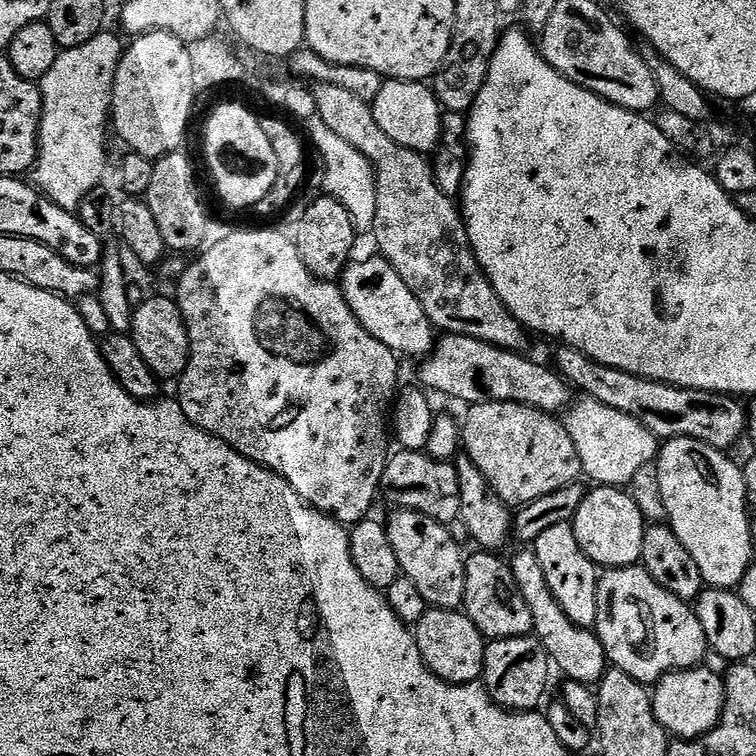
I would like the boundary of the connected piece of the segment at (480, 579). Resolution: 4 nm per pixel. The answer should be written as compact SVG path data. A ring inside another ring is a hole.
M476 550L467 557L466 563L466 594L464 595L463 611L468 613L474 624L489 640L514 638L529 635L535 629L534 614L518 586L512 573L511 563L499 560L499 555L488 550Z

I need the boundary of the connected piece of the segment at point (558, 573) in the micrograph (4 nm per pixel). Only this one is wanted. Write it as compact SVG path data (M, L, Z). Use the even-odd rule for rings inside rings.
M571 523L552 526L534 542L534 551L540 569L547 578L548 585L560 605L566 610L566 614L580 628L592 628L595 620L599 621L602 616L602 572L601 569L584 552L578 538L576 529Z

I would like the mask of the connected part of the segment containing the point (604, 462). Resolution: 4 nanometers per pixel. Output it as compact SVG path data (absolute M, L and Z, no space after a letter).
M577 399L567 409L567 416L566 427L578 450L583 475L589 476L596 486L628 486L638 470L657 459L662 447L658 437L641 420L597 400Z

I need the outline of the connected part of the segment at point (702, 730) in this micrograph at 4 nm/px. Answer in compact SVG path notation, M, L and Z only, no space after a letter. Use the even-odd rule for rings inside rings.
M704 667L674 671L659 681L652 692L652 704L660 724L673 737L680 736L676 738L684 742L704 736L723 718L726 703L725 677Z

